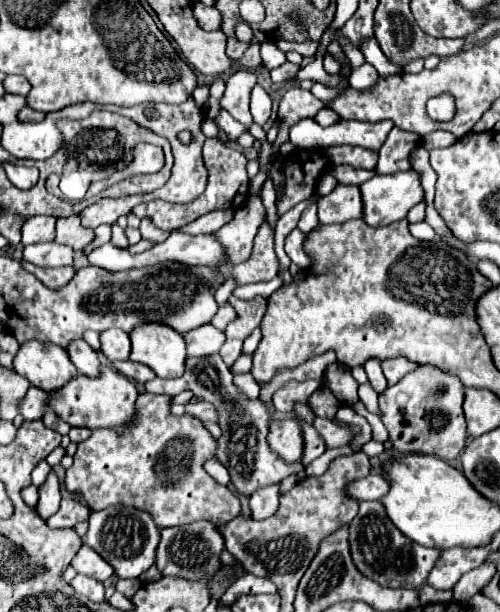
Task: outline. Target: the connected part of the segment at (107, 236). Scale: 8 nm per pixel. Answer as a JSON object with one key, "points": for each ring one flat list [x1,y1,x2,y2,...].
{"points":[[103,224,94,229,95,239,93,242,84,250,84,255,87,256,91,250,99,245,109,242,111,239,111,225]]}

